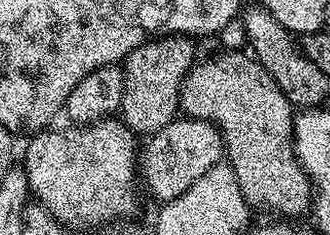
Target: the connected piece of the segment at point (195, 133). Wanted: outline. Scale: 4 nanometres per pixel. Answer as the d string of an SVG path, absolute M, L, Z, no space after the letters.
M177 116L165 128L161 128L157 133L150 135L146 139L147 147L142 147L141 161L137 170L141 175L141 182L147 185L147 190L156 198L156 203L171 202L175 198L181 197L194 182L201 180L209 168L220 165L224 161L225 151L223 149L223 138L219 135L219 128L211 122L206 122L200 118L189 118Z

